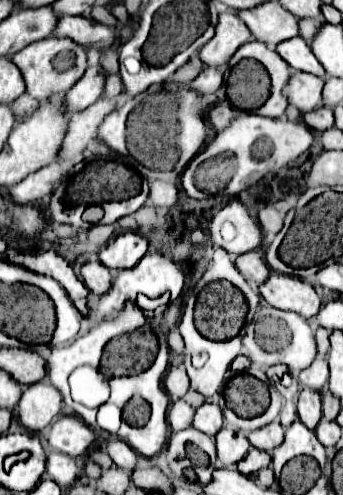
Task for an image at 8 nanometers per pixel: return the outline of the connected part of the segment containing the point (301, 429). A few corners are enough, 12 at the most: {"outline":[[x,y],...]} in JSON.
{"outline":[[300,419],[272,453],[272,469],[282,467],[298,457],[326,459],[324,445]]}

